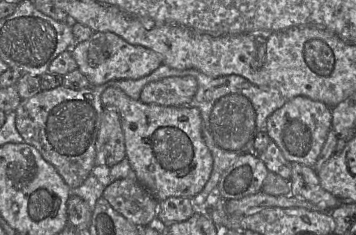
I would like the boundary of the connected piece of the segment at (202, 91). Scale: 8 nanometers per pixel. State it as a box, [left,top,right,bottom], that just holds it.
[106,64,287,212]

